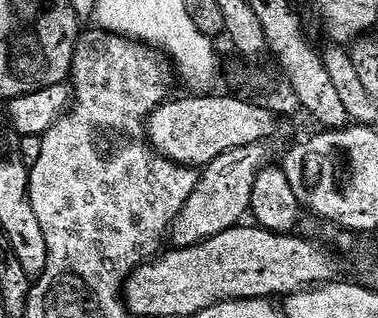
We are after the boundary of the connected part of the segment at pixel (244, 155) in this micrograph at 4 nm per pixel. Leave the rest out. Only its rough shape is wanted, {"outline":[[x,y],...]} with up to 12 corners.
{"outline":[[265,146],[212,161],[168,232],[191,247],[239,226]]}

